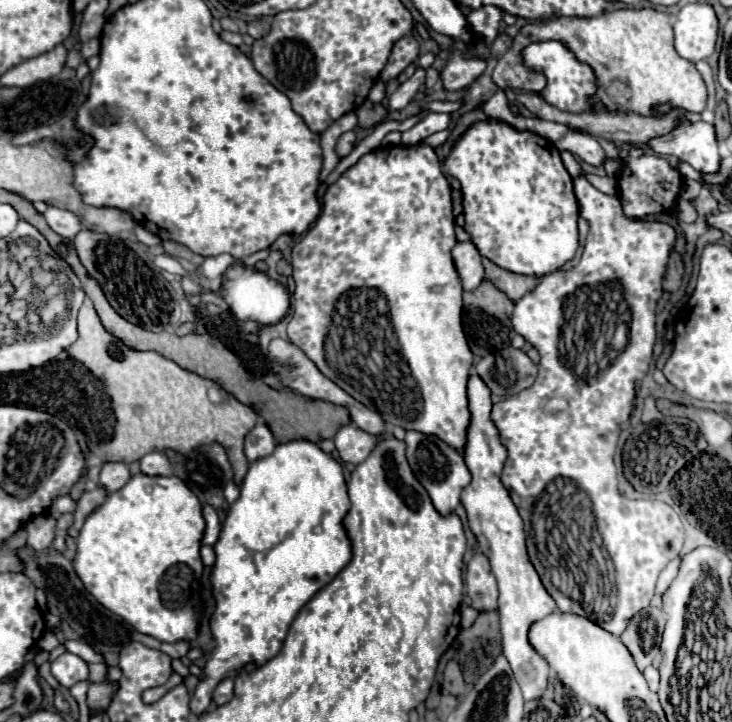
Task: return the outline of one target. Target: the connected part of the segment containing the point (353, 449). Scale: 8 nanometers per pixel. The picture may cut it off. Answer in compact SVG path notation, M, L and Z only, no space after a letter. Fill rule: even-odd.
M354 424L342 426L334 436L334 444L336 444L336 450L338 450L340 458L344 462L350 462L350 464L364 462L364 458L376 446L376 440L378 440L376 436L366 434L364 430L360 430Z

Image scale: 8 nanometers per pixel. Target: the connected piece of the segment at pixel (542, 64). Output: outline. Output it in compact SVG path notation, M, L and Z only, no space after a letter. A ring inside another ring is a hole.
M556 40L532 42L522 50L522 62L524 62L526 68L546 76L546 86L540 92L540 96L548 104L556 106L558 110L572 112L572 114L592 112L592 110L606 112L606 108L602 104L596 104L596 106L592 104L592 98L596 96L596 90L598 90L594 70L586 62L580 62L576 58L576 54L572 54L572 50L568 50L568 46L564 46L562 42L556 42Z

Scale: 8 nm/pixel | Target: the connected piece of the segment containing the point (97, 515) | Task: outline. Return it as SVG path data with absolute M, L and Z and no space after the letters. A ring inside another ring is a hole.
M140 472L132 476L124 488L108 494L106 502L84 520L84 526L76 538L74 570L84 582L86 590L102 606L122 616L138 632L150 634L160 642L192 640L198 634L200 616L200 576L204 568L200 560L200 540L204 534L204 526L206 524L202 518L200 500L196 498L196 494L192 494L192 490L188 490L188 486L184 486L180 478L152 478Z

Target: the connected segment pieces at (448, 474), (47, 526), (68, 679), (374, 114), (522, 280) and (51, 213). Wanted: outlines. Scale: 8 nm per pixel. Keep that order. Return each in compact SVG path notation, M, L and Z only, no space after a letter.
M410 430L406 432L404 438L406 444L406 458L408 464L418 478L418 482L426 488L426 492L432 498L434 508L442 514L448 516L454 512L454 508L460 504L460 492L466 486L466 472L462 472L462 460L458 460L458 452L450 448L446 442L442 442L436 436L426 436L422 432Z
M40 514L28 520L26 530L28 530L28 544L40 552L50 548L56 534L56 520L50 514Z
M64 652L52 662L52 674L62 686L74 686L80 680L88 680L88 664L80 656Z
M366 100L362 106L356 108L356 116L358 116L358 126L368 130L368 128L374 128L376 124L380 124L388 116L388 110L382 104L374 104L374 102Z
M488 258L482 260L482 266L486 270L486 280L490 280L498 290L502 290L514 302L520 300L526 292L534 290L540 282L540 278L536 278L536 276L522 276L522 274L508 272L508 270L496 266L494 262L490 262Z
M50 206L46 212L44 212L44 218L46 222L50 224L50 228L54 232L58 232L60 236L64 238L74 238L80 230L82 230L82 224L80 224L80 218L72 212L66 212L62 208L56 208L56 206Z

